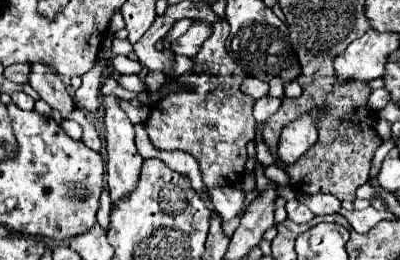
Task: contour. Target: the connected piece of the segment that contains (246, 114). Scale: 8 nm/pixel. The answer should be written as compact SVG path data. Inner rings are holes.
M212 23L212 35L202 43L200 51L190 57L192 69L172 79L182 87L156 101L150 107L148 121L144 123L144 129L156 149L186 151L196 157L206 187L238 185L242 181L248 159L246 145L254 139L256 131L256 119L252 115L256 99L240 89L248 75L240 69L230 73L232 61L224 49L228 33L228 23Z

